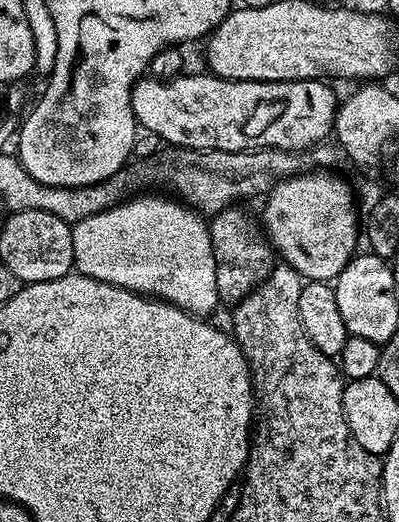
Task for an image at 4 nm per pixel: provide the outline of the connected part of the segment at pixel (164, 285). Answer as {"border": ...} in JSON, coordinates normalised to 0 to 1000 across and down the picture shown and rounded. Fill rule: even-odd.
{"border":[[[336,375],[178,431],[185,519],[195,527],[243,533],[266,544],[343,559],[351,567],[411,575],[419,582],[464,594],[471,605],[526,607],[526,598],[551,588],[554,577],[544,556],[544,502],[521,423],[456,381],[426,383],[419,375],[398,375],[391,383],[366,383],[358,375]]]}

